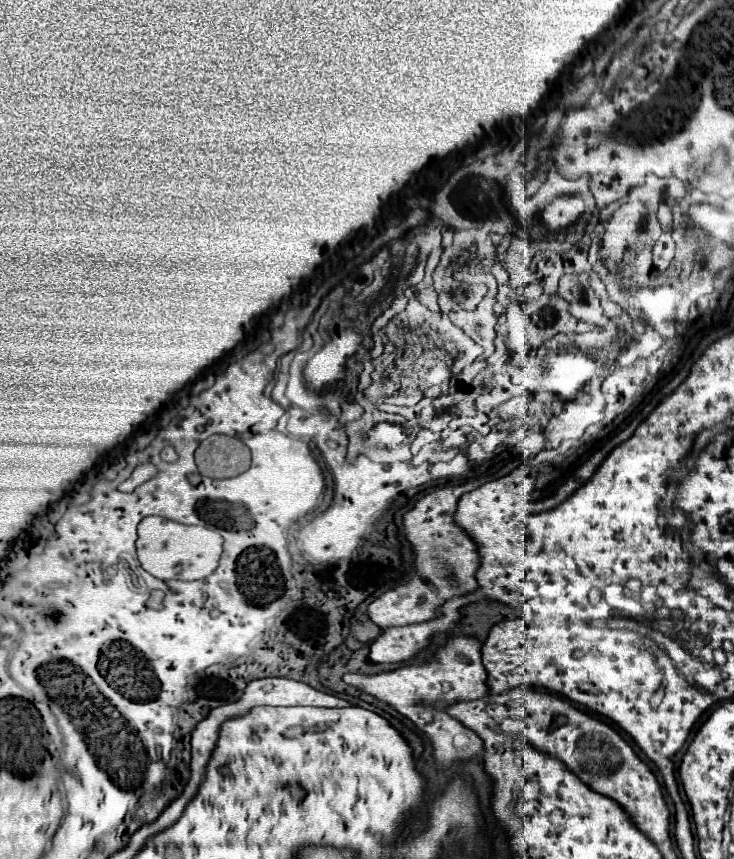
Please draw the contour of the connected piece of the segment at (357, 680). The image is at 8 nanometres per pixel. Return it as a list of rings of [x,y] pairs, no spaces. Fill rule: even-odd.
[[[453,636],[445,648],[435,650],[433,660],[427,664],[411,664],[393,672],[383,672],[375,676],[361,676],[361,674],[345,674],[343,680],[353,684],[367,694],[391,704],[397,712],[407,716],[417,728],[431,740],[433,756],[439,764],[449,766],[455,760],[465,760],[483,750],[483,740],[475,736],[471,728],[461,724],[459,720],[451,718],[445,706],[457,702],[479,700],[489,694],[487,686],[487,670],[481,662],[481,644],[475,638]]]

